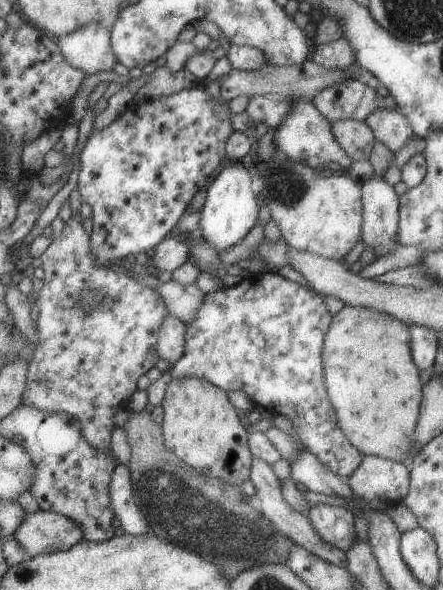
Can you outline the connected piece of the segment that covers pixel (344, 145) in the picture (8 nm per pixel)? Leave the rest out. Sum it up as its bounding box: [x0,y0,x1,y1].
[331,119,375,161]

